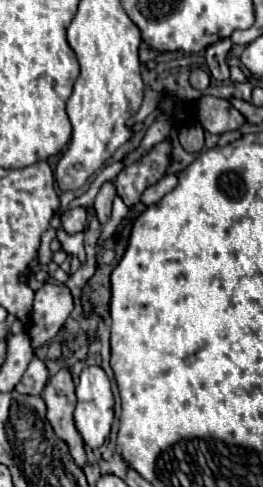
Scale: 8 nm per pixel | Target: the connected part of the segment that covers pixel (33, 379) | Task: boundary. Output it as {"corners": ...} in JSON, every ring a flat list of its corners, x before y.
{"corners":[[36,356,32,358,28,370,24,372,20,384,16,386,16,392,26,392,26,394,42,394,44,386,48,382,48,370,44,366,42,360,38,360]]}

